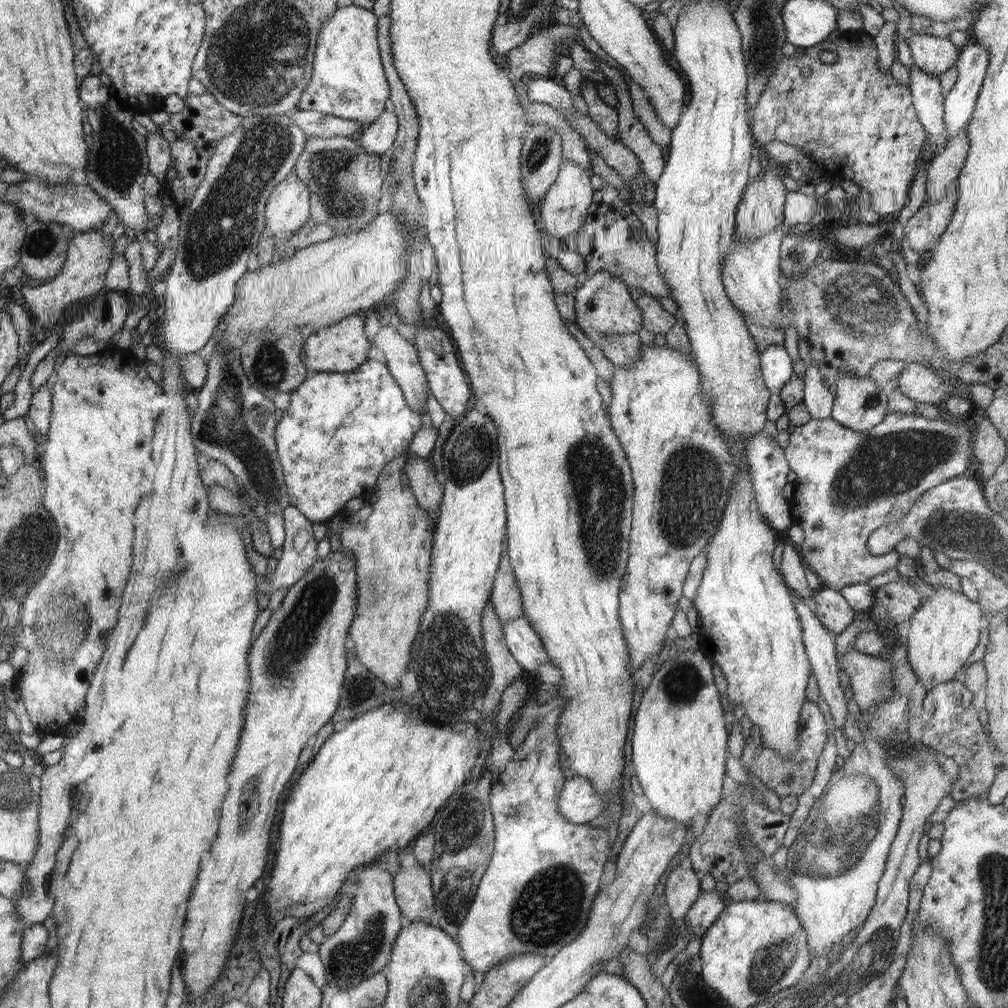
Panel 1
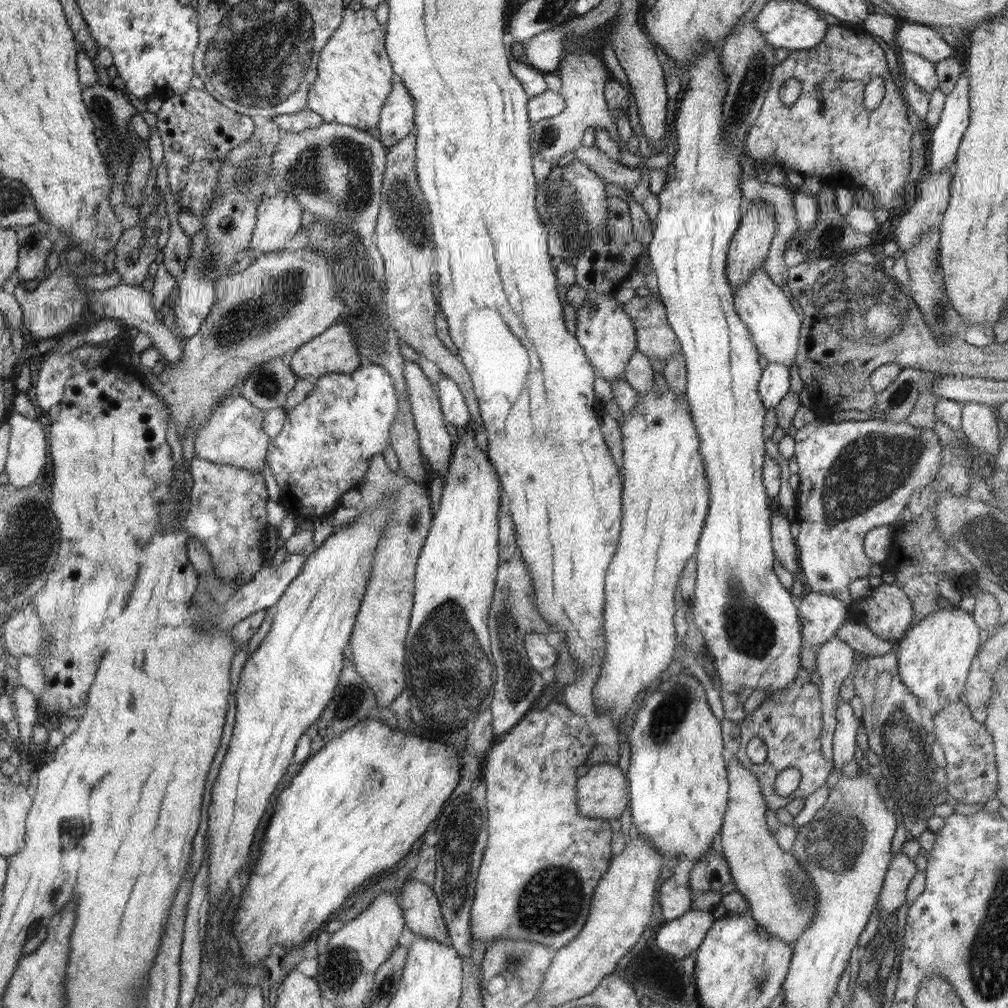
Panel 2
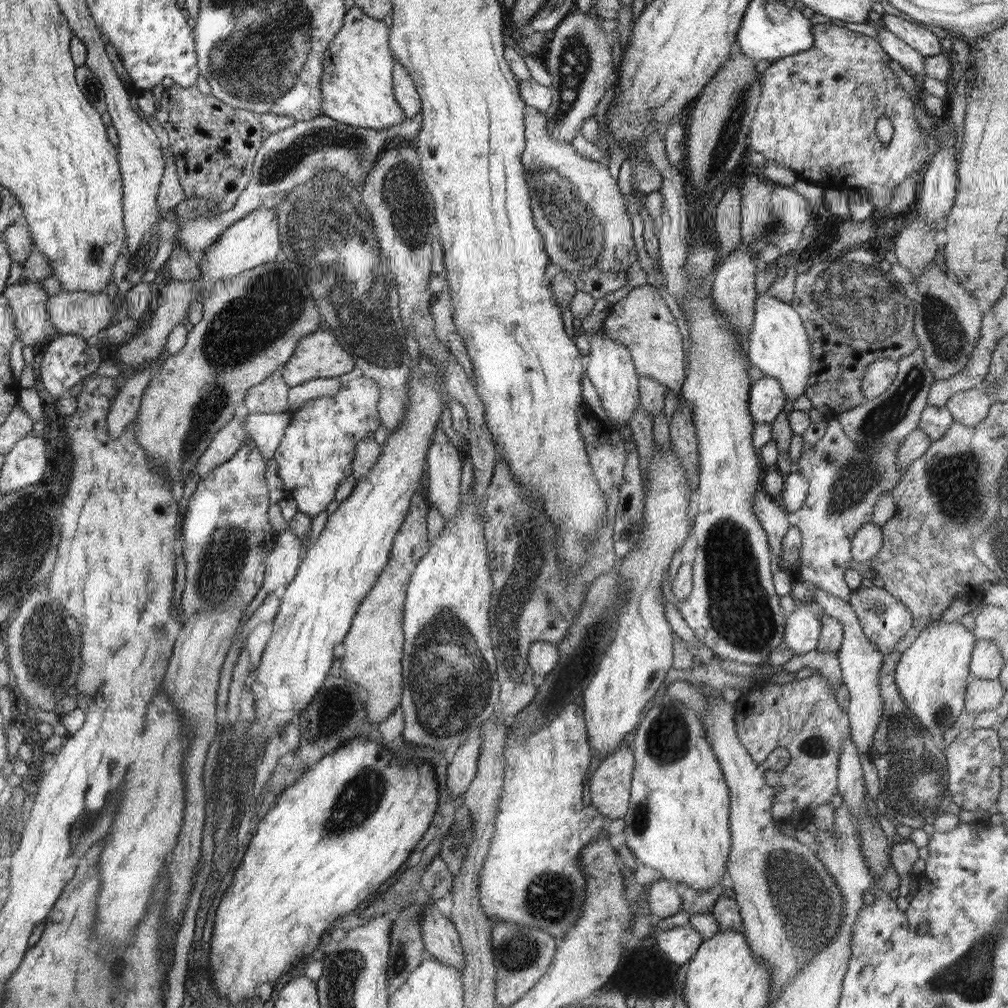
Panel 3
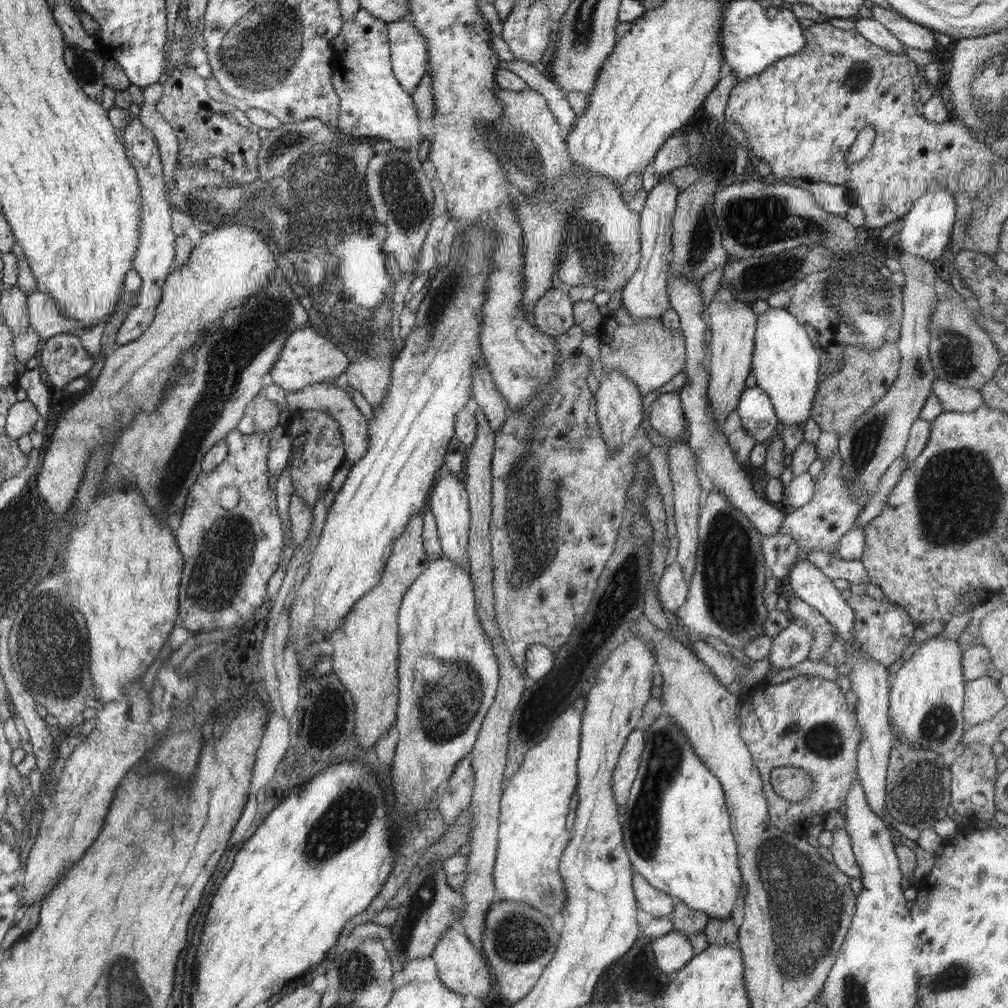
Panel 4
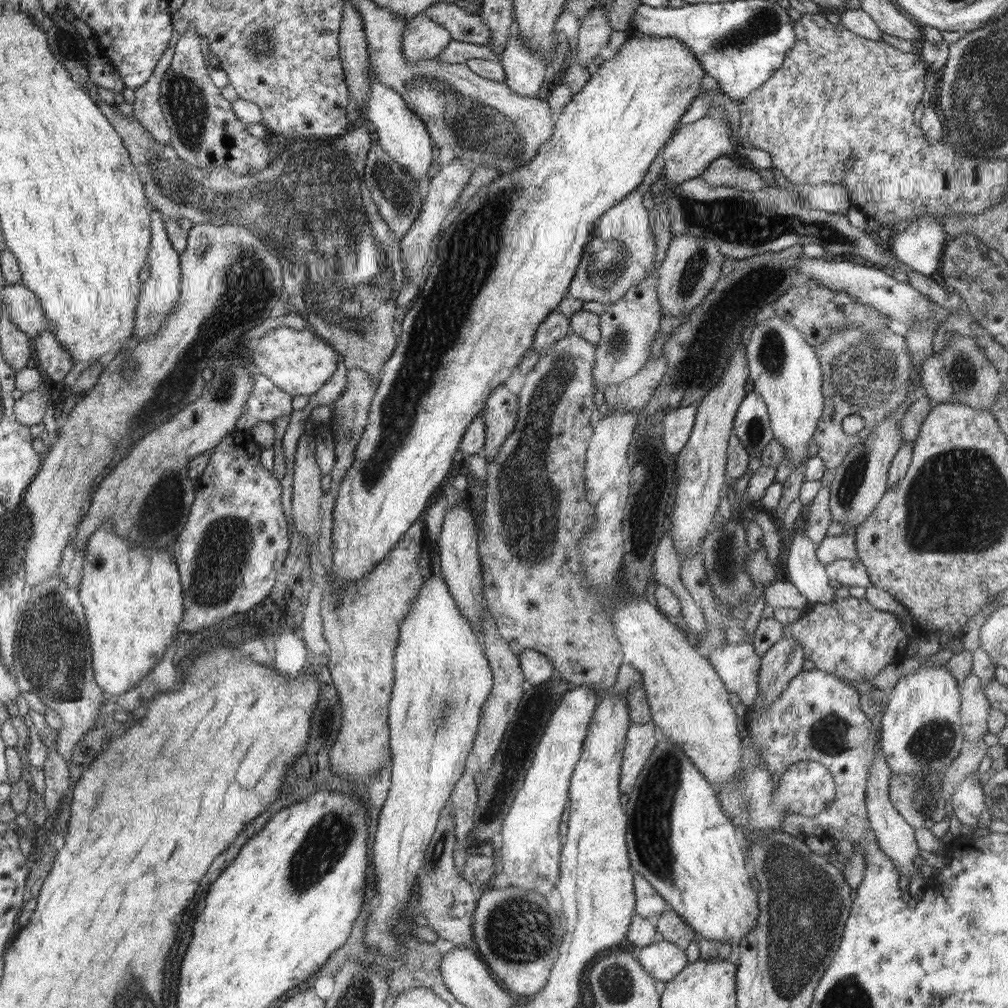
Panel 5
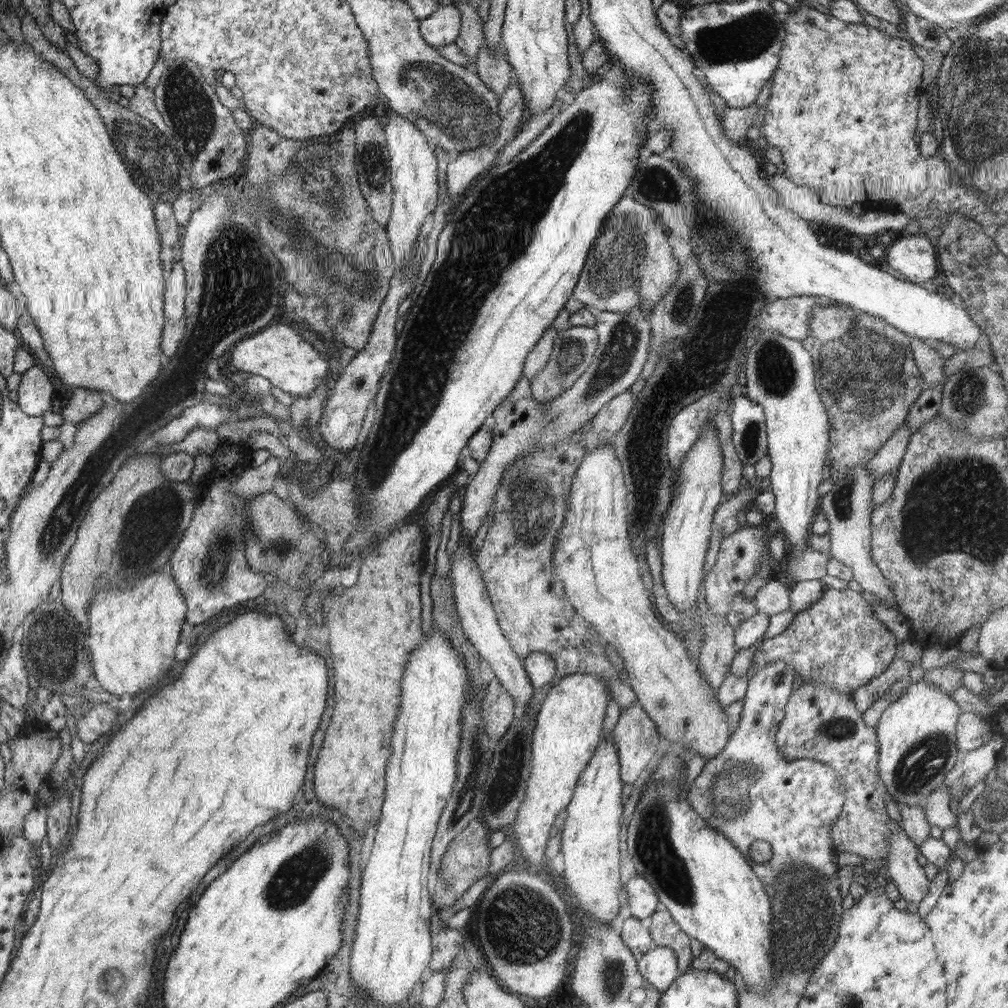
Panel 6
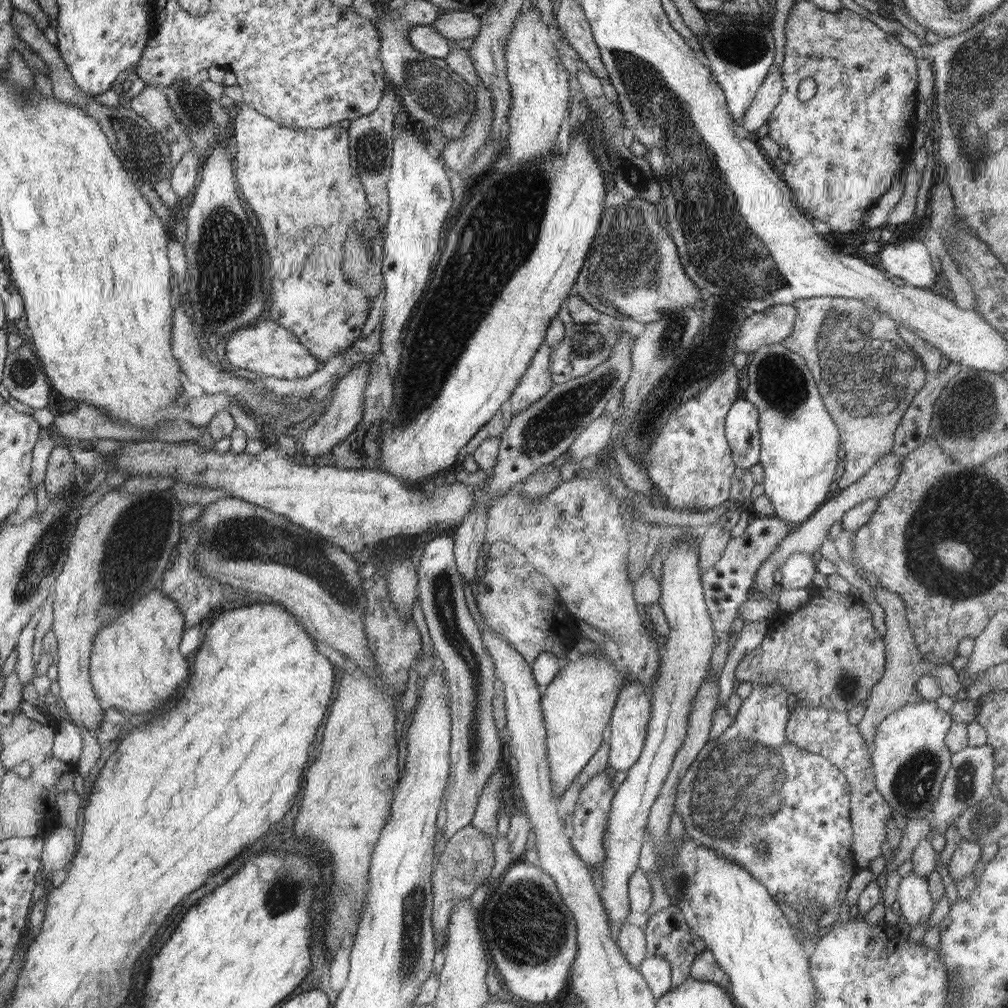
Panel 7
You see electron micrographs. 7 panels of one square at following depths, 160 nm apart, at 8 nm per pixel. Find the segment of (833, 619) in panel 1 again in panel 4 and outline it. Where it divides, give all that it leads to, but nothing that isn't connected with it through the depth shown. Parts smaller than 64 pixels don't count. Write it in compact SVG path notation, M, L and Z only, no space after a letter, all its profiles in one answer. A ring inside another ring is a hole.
M792 620L772 641L767 659L770 661L772 674L782 668L788 668L809 658L813 632L804 628L800 622Z

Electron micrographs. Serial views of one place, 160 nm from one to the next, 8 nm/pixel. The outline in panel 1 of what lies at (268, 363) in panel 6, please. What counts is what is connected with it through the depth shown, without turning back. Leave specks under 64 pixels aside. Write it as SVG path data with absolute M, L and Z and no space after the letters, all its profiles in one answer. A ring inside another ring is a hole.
M354 314L341 322L313 332L306 340L301 352L305 367L316 372L350 372L368 360L370 342L364 334L364 318Z

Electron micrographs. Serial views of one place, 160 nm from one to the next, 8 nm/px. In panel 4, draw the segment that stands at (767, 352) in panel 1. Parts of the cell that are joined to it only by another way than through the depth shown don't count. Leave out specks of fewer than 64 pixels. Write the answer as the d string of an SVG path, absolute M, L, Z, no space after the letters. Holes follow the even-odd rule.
M746 387L737 404L741 428L751 434L757 443L767 443L778 428L777 419L770 397L759 387Z

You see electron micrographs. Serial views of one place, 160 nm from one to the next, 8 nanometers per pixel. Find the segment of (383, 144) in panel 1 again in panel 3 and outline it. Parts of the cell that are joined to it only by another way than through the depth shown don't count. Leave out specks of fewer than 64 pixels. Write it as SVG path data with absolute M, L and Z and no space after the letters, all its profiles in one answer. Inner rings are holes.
M400 61L394 63L394 92L407 117L413 118L421 111L421 94L417 84Z

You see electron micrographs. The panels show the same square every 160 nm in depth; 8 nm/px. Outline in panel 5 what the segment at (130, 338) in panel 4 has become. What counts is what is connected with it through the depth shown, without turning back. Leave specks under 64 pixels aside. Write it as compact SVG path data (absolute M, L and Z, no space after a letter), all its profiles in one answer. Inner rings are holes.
M148 204L152 215L152 242L150 242L149 253L146 264L150 266L150 275L146 278L144 289L141 290L137 318L135 323L135 340L150 338L163 327L164 319L175 307L180 295L181 266L180 253L172 248L165 229L166 216L156 209L153 204Z

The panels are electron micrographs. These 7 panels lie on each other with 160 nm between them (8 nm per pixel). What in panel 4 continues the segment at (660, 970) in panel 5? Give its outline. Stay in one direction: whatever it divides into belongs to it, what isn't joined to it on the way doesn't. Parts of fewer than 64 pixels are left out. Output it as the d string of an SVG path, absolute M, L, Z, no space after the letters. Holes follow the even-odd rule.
M673 930L664 936L652 939L651 942L655 965L664 974L673 976L695 955L689 937Z

